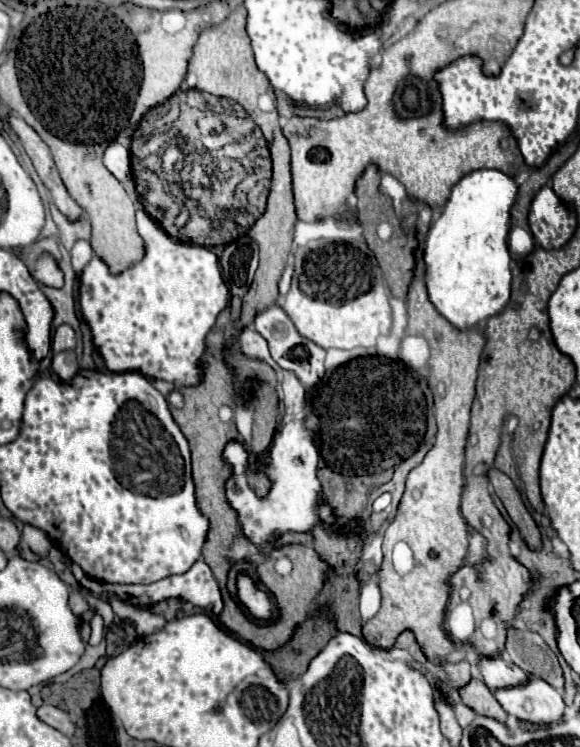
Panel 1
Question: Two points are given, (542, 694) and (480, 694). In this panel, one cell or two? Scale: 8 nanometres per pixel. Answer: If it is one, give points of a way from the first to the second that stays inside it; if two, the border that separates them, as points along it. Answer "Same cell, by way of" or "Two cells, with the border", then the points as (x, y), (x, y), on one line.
Two cells, with the border (493, 691), (493, 694), (495, 695), (497, 702), (499, 702), (499, 704), (503, 707), (503, 710), (507, 712), (510, 718)

